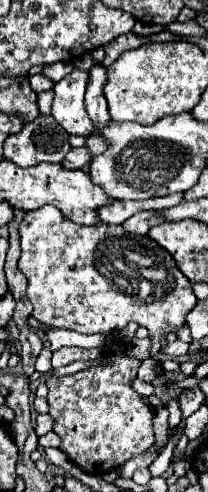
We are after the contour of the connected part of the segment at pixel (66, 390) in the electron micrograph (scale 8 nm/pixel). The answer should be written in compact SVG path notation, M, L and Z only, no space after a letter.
M111 351L111 365L89 367L67 377L49 377L47 403L53 417L53 431L61 437L59 449L89 475L103 475L121 467L133 455L147 451L153 443L153 409L143 403L141 395L131 389L131 381L137 377L141 361L127 357L125 353Z

